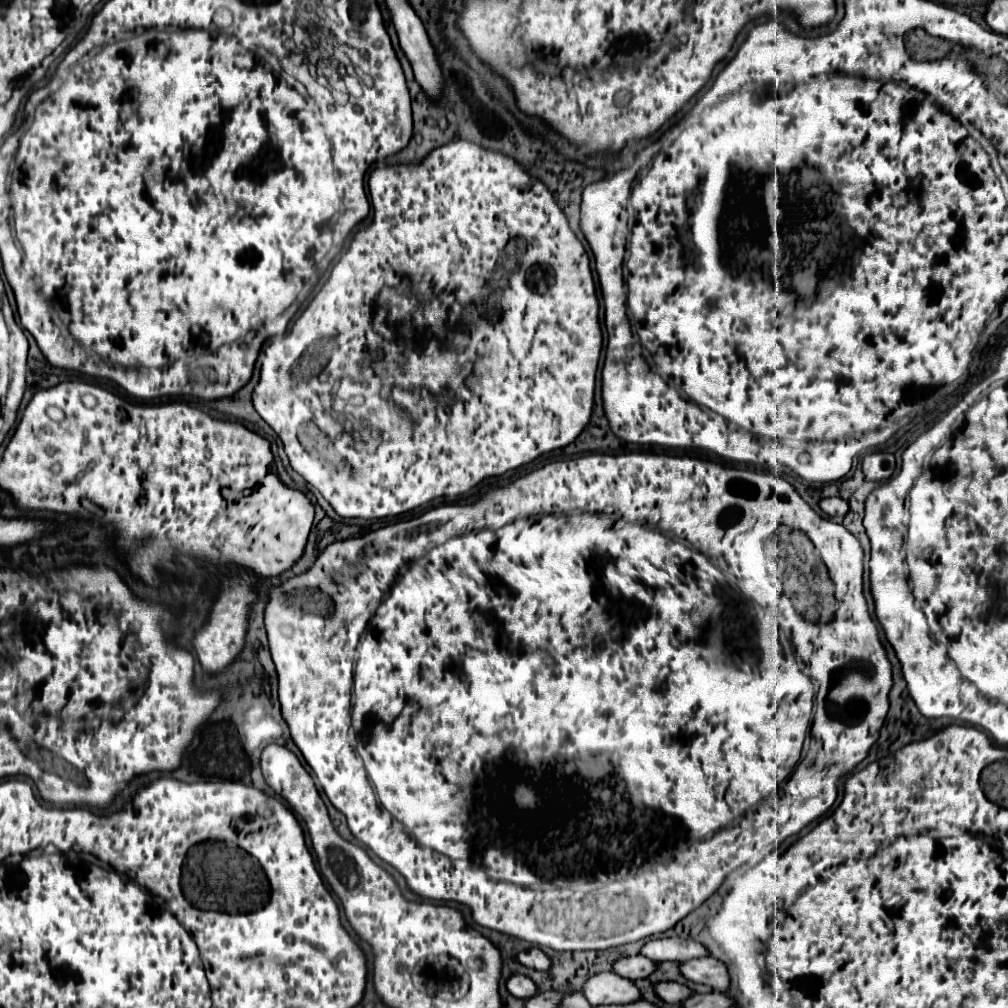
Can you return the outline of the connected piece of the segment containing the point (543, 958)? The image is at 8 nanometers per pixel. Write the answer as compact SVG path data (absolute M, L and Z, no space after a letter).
M530 948L530 950L524 950L518 954L518 960L528 966L528 968L534 968L534 970L548 970L550 968L550 958L540 950L540 948Z

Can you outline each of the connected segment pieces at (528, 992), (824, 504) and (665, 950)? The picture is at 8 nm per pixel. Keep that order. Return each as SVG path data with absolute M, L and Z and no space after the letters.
M514 974L514 976L506 982L506 988L510 990L512 996L522 998L522 1000L528 1000L528 998L532 998L532 996L538 992L536 984L534 984L528 976L520 976L520 974Z
M822 498L820 500L820 508L822 508L822 512L824 514L828 514L830 518L834 518L834 520L840 520L846 512L848 512L848 504L846 504L846 500L842 500L842 498Z
M658 938L650 940L648 944L642 946L644 956L648 956L654 962L666 962L666 960L676 960L676 962L686 962L692 958L704 958L710 956L708 948L696 940L686 940L686 938Z

